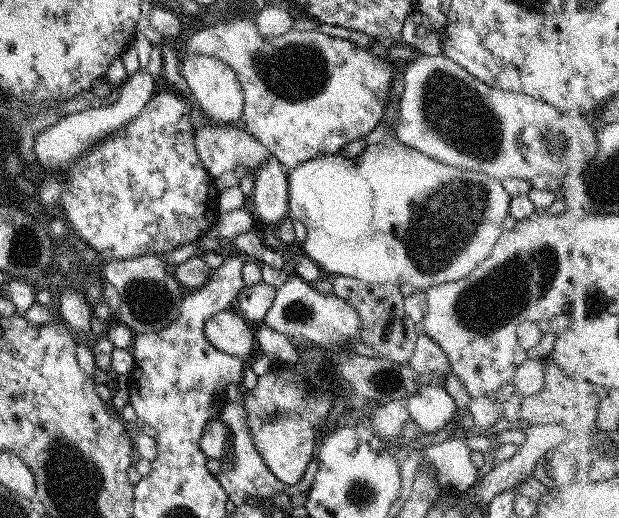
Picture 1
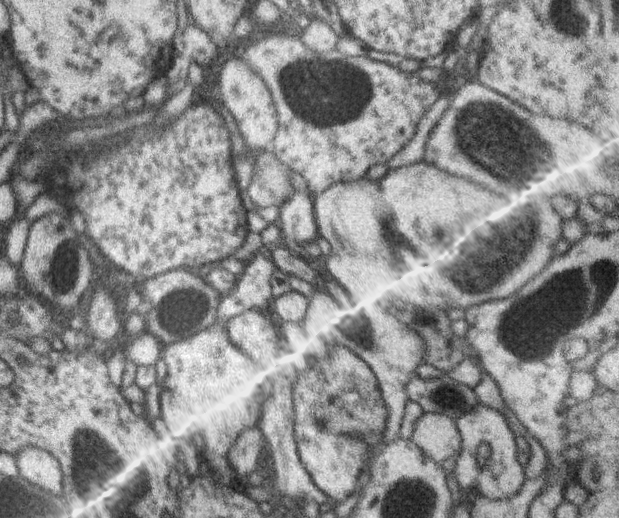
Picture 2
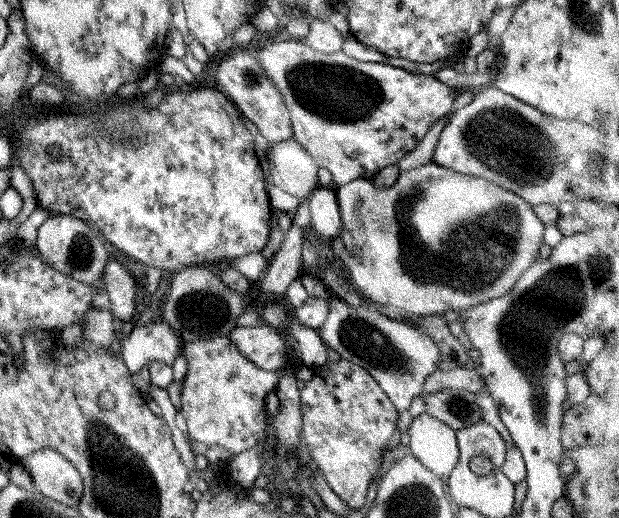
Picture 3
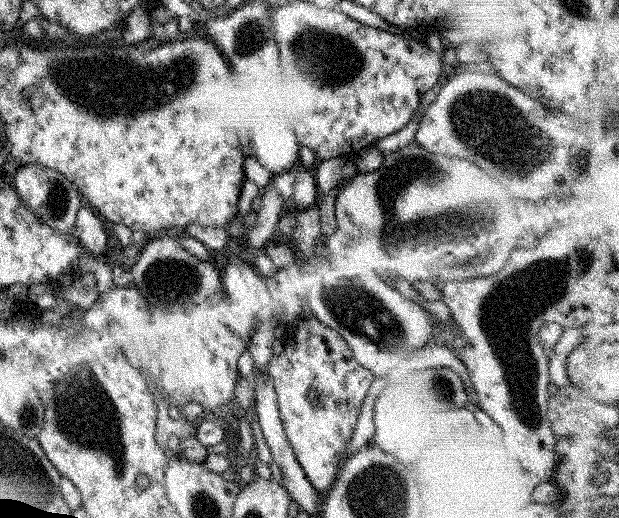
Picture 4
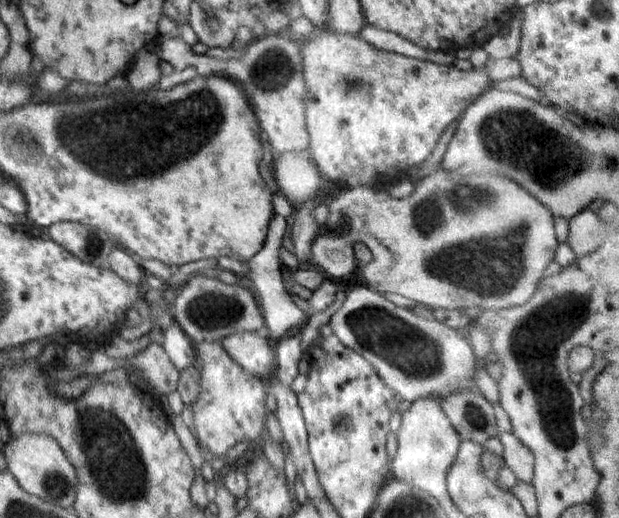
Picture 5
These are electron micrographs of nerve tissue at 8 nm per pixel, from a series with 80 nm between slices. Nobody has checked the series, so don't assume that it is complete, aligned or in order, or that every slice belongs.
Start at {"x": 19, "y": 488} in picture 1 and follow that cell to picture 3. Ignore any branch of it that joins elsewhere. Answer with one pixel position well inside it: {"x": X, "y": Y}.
{"x": 55, "y": 477}

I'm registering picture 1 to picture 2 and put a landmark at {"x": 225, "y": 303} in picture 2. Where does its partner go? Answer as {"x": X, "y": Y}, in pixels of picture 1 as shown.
{"x": 196, "y": 302}

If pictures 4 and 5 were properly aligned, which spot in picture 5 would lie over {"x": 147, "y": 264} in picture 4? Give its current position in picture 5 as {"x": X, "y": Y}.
{"x": 180, "y": 296}

